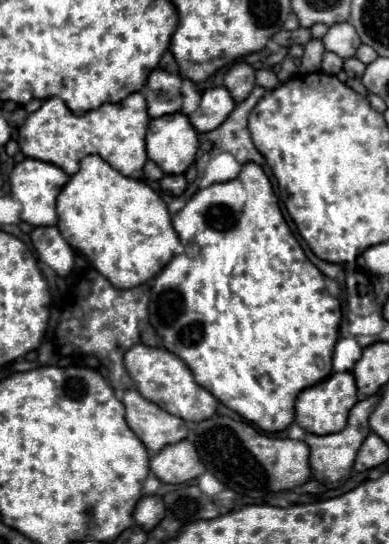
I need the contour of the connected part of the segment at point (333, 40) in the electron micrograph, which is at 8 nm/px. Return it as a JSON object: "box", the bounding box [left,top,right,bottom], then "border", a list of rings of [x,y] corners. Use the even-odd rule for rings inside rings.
{"box":[323,22,361,60],"border":[[[341,22],[329,28],[329,32],[323,38],[323,46],[327,52],[335,52],[343,60],[347,60],[355,56],[357,48],[361,46],[361,40],[349,22]]]}

